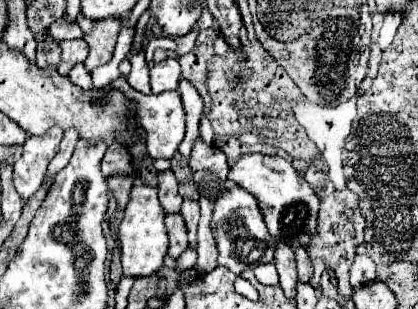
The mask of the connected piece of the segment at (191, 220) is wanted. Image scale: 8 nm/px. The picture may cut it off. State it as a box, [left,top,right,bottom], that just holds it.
[180,200,200,250]

